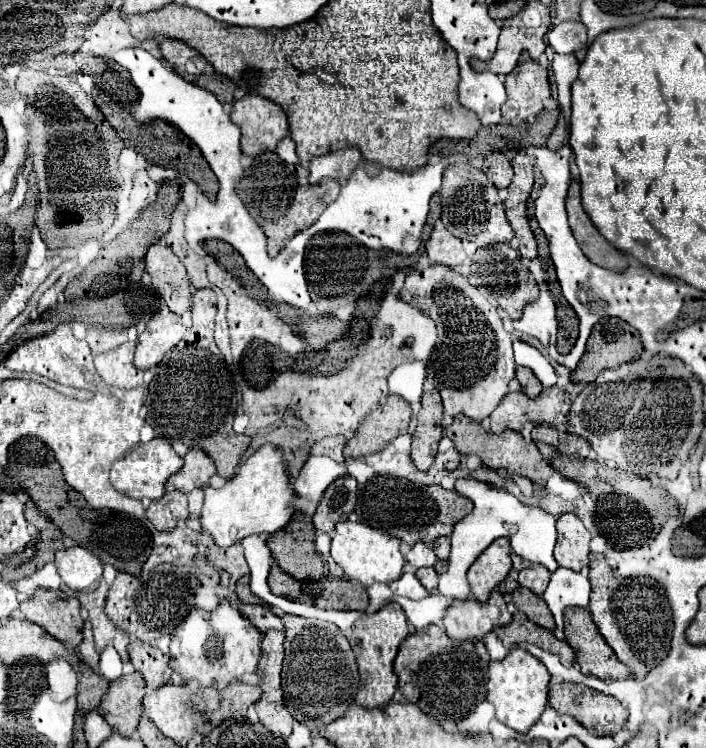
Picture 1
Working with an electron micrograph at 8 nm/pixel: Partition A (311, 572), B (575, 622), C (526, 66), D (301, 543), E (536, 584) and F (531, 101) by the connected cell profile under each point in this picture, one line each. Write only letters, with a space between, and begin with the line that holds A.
A D
B
C F
E

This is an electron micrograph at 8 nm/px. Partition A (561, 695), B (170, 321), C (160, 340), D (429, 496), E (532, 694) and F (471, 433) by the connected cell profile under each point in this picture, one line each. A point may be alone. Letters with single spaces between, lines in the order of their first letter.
A
B C
D
E
F

